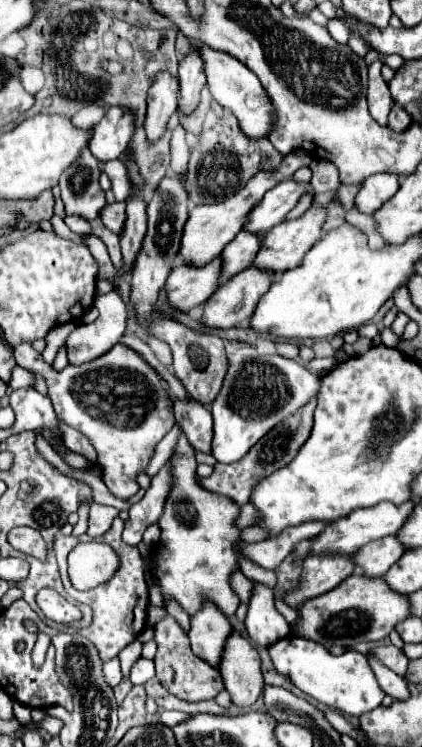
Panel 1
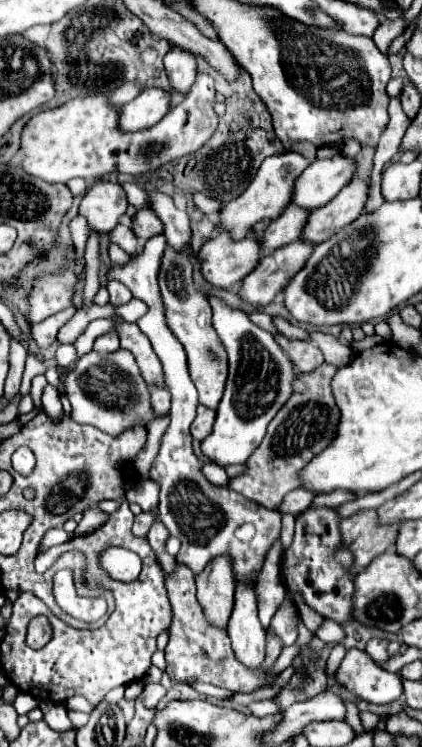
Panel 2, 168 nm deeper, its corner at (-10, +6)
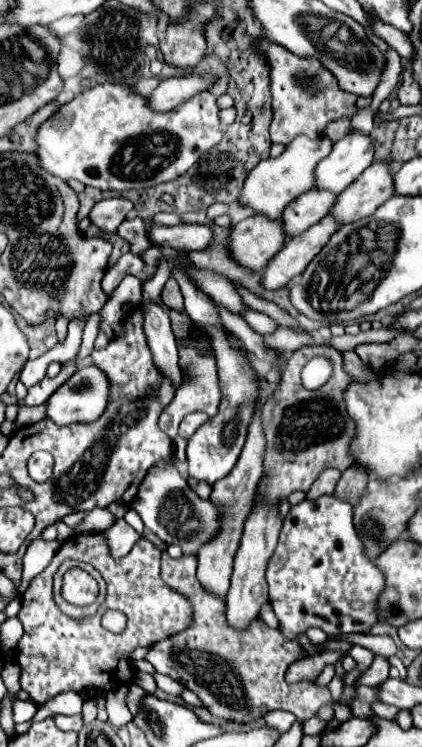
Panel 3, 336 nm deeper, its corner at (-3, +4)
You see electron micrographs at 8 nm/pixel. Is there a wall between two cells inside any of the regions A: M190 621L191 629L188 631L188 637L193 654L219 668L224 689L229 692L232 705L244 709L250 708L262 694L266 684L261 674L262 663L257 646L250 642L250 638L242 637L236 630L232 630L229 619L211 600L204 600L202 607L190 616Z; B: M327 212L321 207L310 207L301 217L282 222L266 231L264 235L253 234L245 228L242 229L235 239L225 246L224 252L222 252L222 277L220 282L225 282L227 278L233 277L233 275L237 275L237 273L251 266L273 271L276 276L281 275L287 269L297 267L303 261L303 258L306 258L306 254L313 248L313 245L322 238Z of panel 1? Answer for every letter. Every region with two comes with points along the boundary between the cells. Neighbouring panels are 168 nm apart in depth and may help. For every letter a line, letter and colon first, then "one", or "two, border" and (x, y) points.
A: two, border (232, 630), (223, 643), (218, 667)
B: two, border (264, 235), (260, 249), (254, 256), (254, 265)

